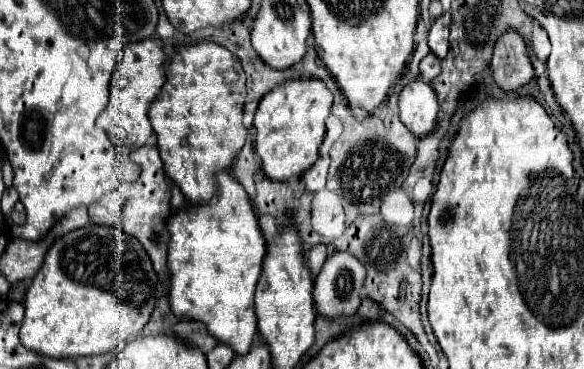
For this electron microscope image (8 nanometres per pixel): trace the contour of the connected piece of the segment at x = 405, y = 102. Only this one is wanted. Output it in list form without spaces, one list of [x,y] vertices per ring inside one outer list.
[[[421,79],[405,85],[399,95],[399,111],[403,125],[415,135],[429,135],[437,127],[439,103],[431,85]]]

